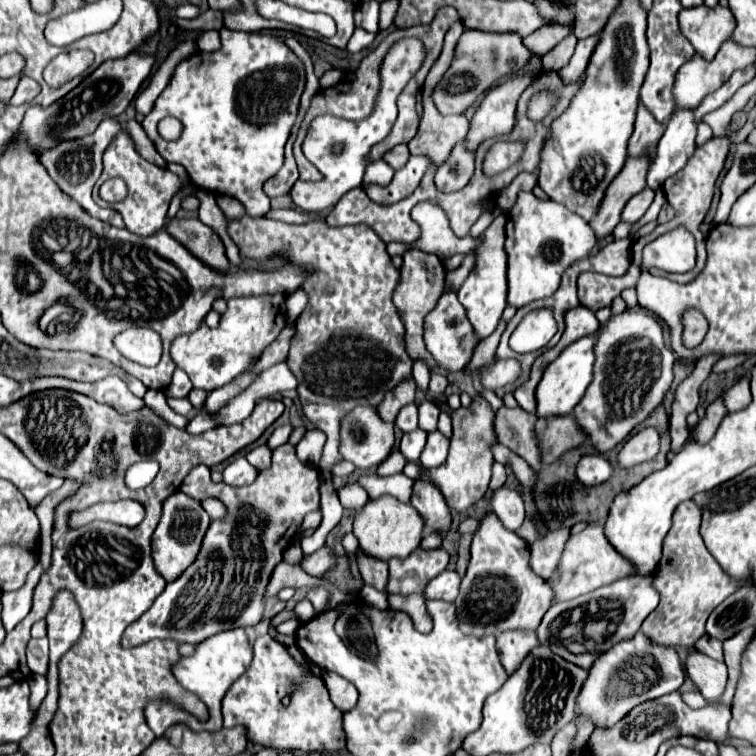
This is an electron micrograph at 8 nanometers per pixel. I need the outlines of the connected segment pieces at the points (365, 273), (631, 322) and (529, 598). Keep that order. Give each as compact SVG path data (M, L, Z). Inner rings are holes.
M244 216L238 222L228 222L228 234L244 256L262 260L274 254L284 254L286 260L296 260L296 264L316 270L308 276L306 284L302 284L310 302L296 322L296 336L292 338L286 364L298 380L298 396L304 416L328 436L320 458L320 470L330 474L332 466L344 460L340 454L340 424L344 416L356 406L376 408L384 400L386 392L394 390L398 384L408 380L408 376L412 376L412 358L408 356L404 344L404 322L392 302L392 292L400 282L400 272L392 266L386 244L372 228L364 224L328 226L326 222L310 222L296 226L272 218Z
M624 310L602 324L600 340L596 342L594 380L574 410L576 422L588 432L590 442L600 452L612 450L622 442L664 400L674 378L674 362L674 352L666 346L664 328L656 316Z
M488 514L486 518L480 520L480 528L476 530L472 540L470 566L466 576L462 578L460 596L456 598L456 614L460 620L462 632L474 634L474 636L482 636L482 634L498 636L504 630L536 630L538 628L544 612L552 604L554 592L546 580L542 580L540 576L532 572L532 568L528 566L528 556L530 556L530 550L524 544L524 540L520 540L514 532L506 530L494 514Z

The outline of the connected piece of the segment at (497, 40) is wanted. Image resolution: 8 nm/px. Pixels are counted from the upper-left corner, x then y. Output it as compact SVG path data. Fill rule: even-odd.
M466 30L458 44L456 44L456 56L452 62L452 68L444 74L444 80L440 82L440 88L432 94L436 108L440 114L462 114L468 106L472 106L488 88L492 88L498 80L506 76L514 76L520 70L528 66L528 62L536 54L528 48L524 48L522 36L516 32L482 32L482 30Z

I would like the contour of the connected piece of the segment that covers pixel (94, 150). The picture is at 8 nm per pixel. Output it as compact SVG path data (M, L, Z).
M108 118L90 136L68 140L68 142L60 142L52 150L46 150L44 156L42 156L42 164L46 164L48 174L60 186L60 190L66 192L72 200L76 200L90 216L96 216L96 218L100 218L100 220L116 226L116 228L122 228L124 226L122 216L116 210L100 208L96 202L92 202L92 196L90 196L92 188L94 188L94 184L96 184L96 180L100 178L100 172L102 172L102 154L104 154L106 146L110 144L112 136L116 134L116 130L118 130L118 122Z

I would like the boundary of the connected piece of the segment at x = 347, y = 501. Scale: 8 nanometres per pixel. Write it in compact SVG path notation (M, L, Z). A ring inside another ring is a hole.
M346 484L346 486L342 486L338 490L338 496L340 496L340 504L344 506L344 510L350 510L350 512L362 510L368 504L368 500L370 500L366 490L360 484Z

